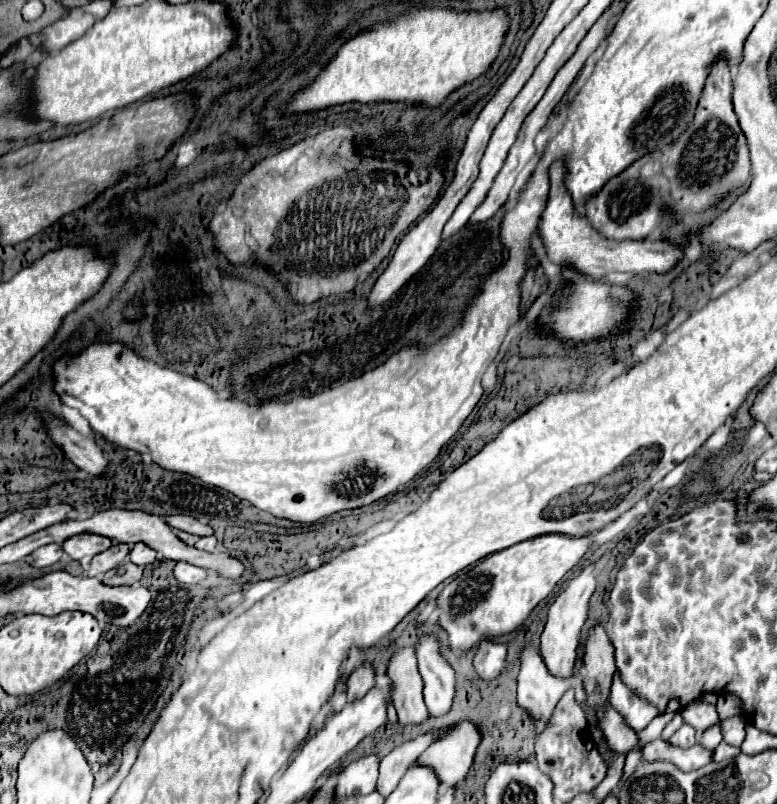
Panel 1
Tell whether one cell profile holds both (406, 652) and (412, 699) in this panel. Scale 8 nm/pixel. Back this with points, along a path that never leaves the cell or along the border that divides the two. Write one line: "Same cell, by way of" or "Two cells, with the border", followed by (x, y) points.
Same cell, by way of (400, 676)

